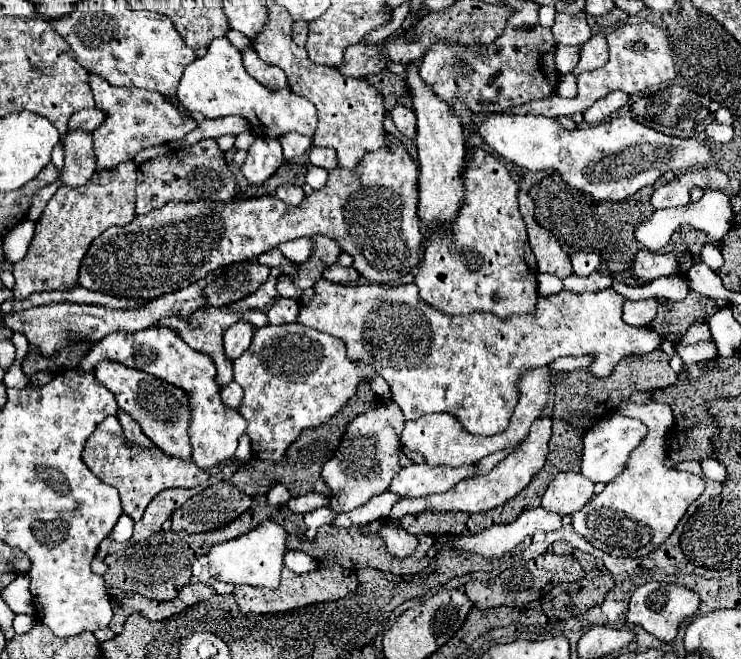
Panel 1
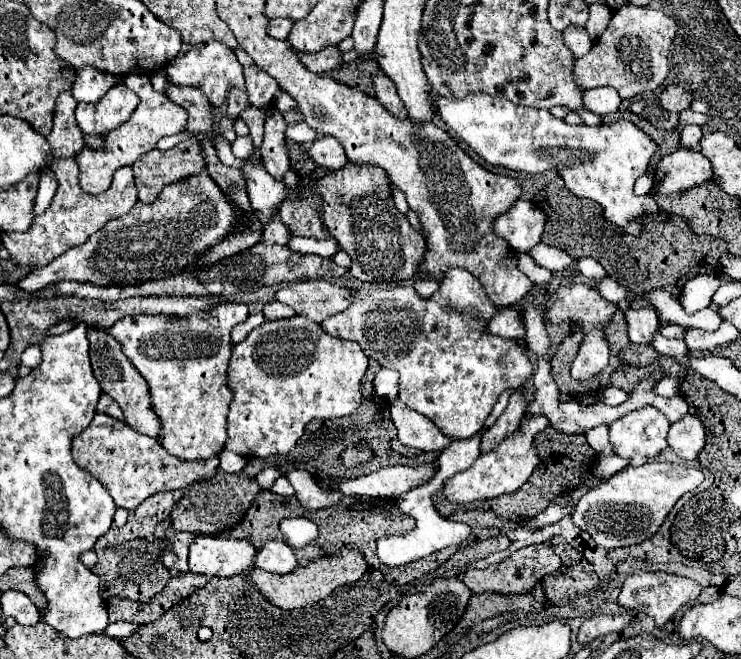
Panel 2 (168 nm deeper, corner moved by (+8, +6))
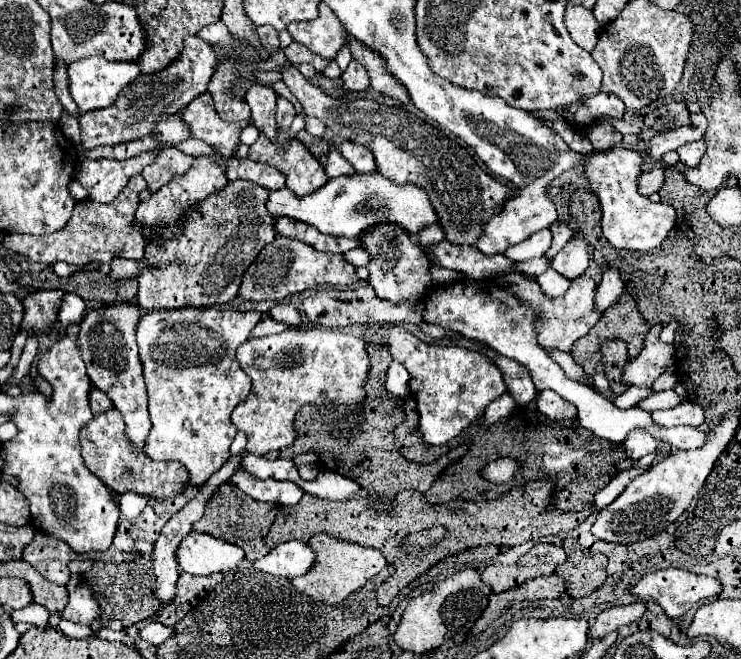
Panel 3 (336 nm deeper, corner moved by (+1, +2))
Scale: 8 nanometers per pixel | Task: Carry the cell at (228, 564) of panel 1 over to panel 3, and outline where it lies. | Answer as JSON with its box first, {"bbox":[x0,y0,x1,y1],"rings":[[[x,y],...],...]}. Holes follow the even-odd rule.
{"bbox":[176,532,244,576],"rings":[[[190,532],[176,554],[178,566],[194,576],[210,576],[216,572],[228,572],[244,560],[244,550],[236,544],[224,542],[210,534]]]}

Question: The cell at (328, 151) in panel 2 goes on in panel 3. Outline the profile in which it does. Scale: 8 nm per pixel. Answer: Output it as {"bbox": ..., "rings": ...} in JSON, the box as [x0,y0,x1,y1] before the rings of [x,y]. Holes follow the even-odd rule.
{"bbox":[338,142,376,174],"rings":[[[340,142],[338,146],[338,152],[352,164],[352,168],[360,174],[366,174],[366,172],[376,172],[376,162],[374,162],[374,156],[368,148],[364,146],[358,146],[354,142]]]}

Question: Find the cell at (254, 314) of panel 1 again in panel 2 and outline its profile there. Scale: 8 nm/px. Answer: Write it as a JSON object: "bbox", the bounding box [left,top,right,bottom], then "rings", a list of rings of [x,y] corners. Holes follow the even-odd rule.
{"bbox":[109,302,249,460],"rings":[[[221,302],[209,310],[197,310],[191,316],[169,316],[169,314],[137,314],[125,316],[109,332],[121,342],[123,352],[129,356],[133,366],[145,378],[149,386],[151,406],[161,420],[159,444],[181,460],[205,460],[217,456],[227,440],[227,412],[233,400],[233,392],[227,382],[227,368],[231,358],[231,330],[245,322],[249,316],[247,304]]]}

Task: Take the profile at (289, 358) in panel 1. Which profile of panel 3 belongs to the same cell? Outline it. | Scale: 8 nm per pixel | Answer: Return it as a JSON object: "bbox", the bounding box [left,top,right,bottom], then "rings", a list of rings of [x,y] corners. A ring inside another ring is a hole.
{"bbox":[232,324,370,456],"rings":[[[302,324],[296,328],[286,328],[282,334],[248,338],[236,350],[236,358],[238,358],[240,366],[244,368],[244,372],[252,378],[252,392],[242,404],[236,406],[236,410],[232,412],[232,422],[240,432],[246,434],[246,438],[248,438],[246,452],[250,452],[250,454],[264,456],[266,452],[292,446],[294,440],[298,438],[298,432],[294,428],[294,418],[304,406],[316,406],[320,410],[342,408],[342,406],[356,408],[356,406],[364,404],[364,400],[366,400],[364,384],[368,378],[370,360],[366,354],[364,340],[350,336],[350,334],[320,330],[320,328]]]}

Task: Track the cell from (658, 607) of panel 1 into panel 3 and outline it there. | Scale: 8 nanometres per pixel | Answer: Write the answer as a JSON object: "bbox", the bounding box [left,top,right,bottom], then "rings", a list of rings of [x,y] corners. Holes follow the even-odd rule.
{"bbox":[632,568,720,618],"rings":[[[666,568],[666,570],[658,570],[654,574],[646,574],[634,588],[632,588],[632,596],[636,596],[638,600],[646,602],[652,600],[656,602],[668,618],[680,618],[684,616],[690,606],[694,606],[698,600],[702,598],[712,598],[720,594],[720,582],[716,578],[708,578],[708,576],[696,576],[690,574],[686,570],[678,570],[678,568]]]}

